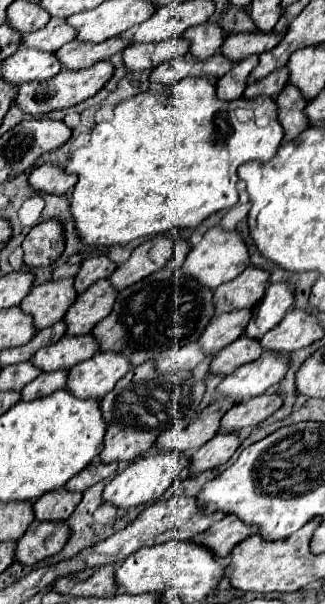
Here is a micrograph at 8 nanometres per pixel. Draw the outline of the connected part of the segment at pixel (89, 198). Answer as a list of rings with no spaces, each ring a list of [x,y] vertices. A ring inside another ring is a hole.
[[[208,77],[178,79],[172,85],[162,85],[118,103],[112,121],[98,123],[90,141],[76,149],[66,165],[68,173],[78,175],[70,211],[80,229],[80,239],[86,245],[126,245],[140,237],[168,233],[174,227],[200,225],[208,215],[238,203],[238,165],[250,159],[266,161],[266,157],[276,153],[282,137],[284,129],[272,97],[220,101],[216,97],[216,81]],[[244,109],[248,109],[248,115],[240,117]]]

